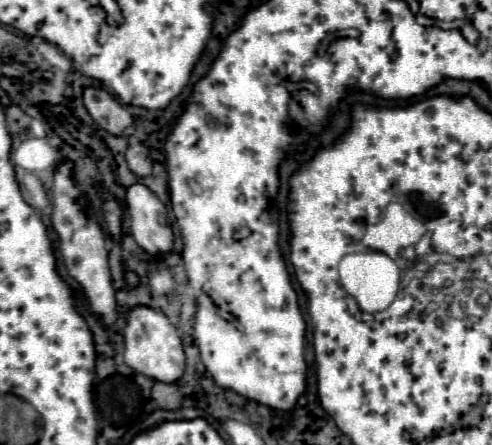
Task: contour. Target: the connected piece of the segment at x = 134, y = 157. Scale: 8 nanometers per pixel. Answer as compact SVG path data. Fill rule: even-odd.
M128 137L128 149L126 149L126 163L128 167L138 175L150 175L152 173L152 161L148 157L148 149L134 137Z

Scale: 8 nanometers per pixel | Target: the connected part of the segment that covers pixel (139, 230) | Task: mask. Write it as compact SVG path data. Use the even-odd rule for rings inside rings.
M142 183L126 189L126 209L136 243L150 255L172 251L172 229L164 203Z

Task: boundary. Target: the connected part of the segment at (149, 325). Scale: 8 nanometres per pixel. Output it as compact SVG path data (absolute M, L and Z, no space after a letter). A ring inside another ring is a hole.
M138 305L128 313L126 327L122 331L124 342L124 361L138 373L162 381L162 383L172 383L182 377L184 373L184 349L180 341L178 329L168 321L168 317L152 307Z

